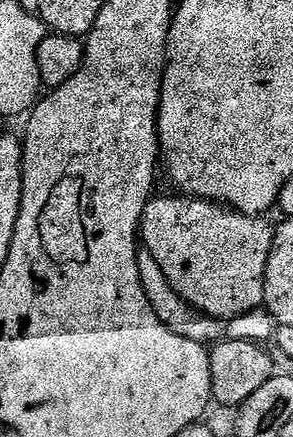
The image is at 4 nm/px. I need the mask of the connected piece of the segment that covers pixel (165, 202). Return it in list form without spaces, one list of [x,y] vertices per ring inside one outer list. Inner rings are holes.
[[[157,195],[147,203],[139,234],[144,248],[149,249],[159,267],[163,267],[163,275],[167,275],[171,287],[175,287],[187,304],[209,317],[232,319],[264,306],[265,276],[273,250],[274,226],[269,226],[264,216],[239,213],[215,201],[188,195],[173,196],[177,197]]]

